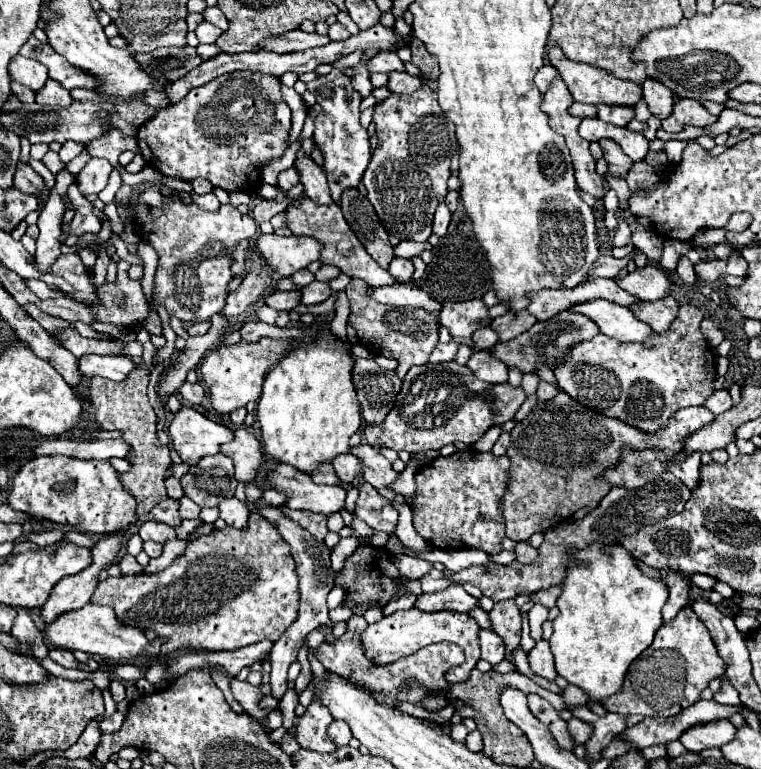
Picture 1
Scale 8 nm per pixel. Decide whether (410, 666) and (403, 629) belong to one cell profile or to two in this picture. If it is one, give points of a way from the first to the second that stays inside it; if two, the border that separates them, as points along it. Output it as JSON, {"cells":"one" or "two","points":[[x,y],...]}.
{"cells":"two","points":[[369,658],[369,661],[372,661],[375,665],[388,665],[400,661],[402,658],[414,655],[417,651],[429,645],[446,642]]}

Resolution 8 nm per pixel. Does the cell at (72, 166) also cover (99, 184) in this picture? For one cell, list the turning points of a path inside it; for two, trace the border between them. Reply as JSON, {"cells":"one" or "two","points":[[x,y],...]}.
{"cells":"two","points":[[76,177],[80,173],[81,169],[83,169],[87,162],[92,158]]}

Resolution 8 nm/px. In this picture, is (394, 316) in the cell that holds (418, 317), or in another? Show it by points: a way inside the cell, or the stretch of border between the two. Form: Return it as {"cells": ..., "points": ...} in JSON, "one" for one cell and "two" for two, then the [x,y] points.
{"cells":"one","points":[[405,316]]}

